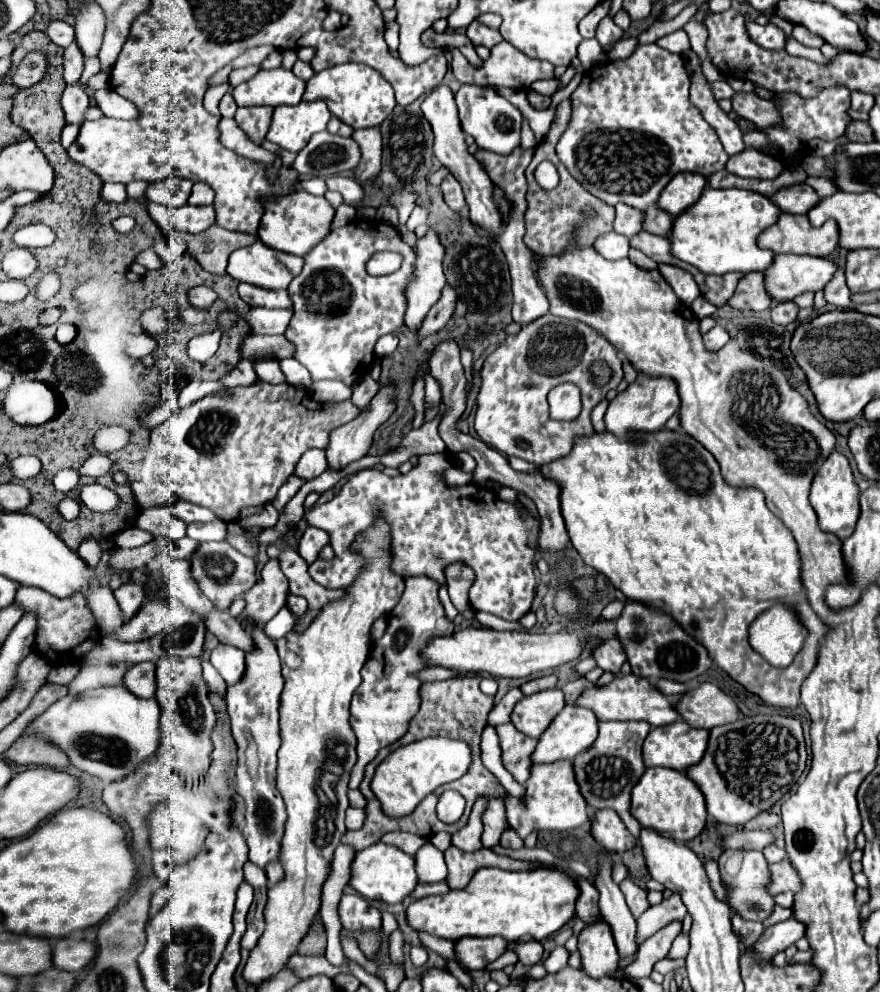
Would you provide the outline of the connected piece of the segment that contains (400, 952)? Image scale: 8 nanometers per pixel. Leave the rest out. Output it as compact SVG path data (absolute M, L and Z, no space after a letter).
M394 930L390 934L390 956L392 956L392 964L404 964L404 936L402 930Z

